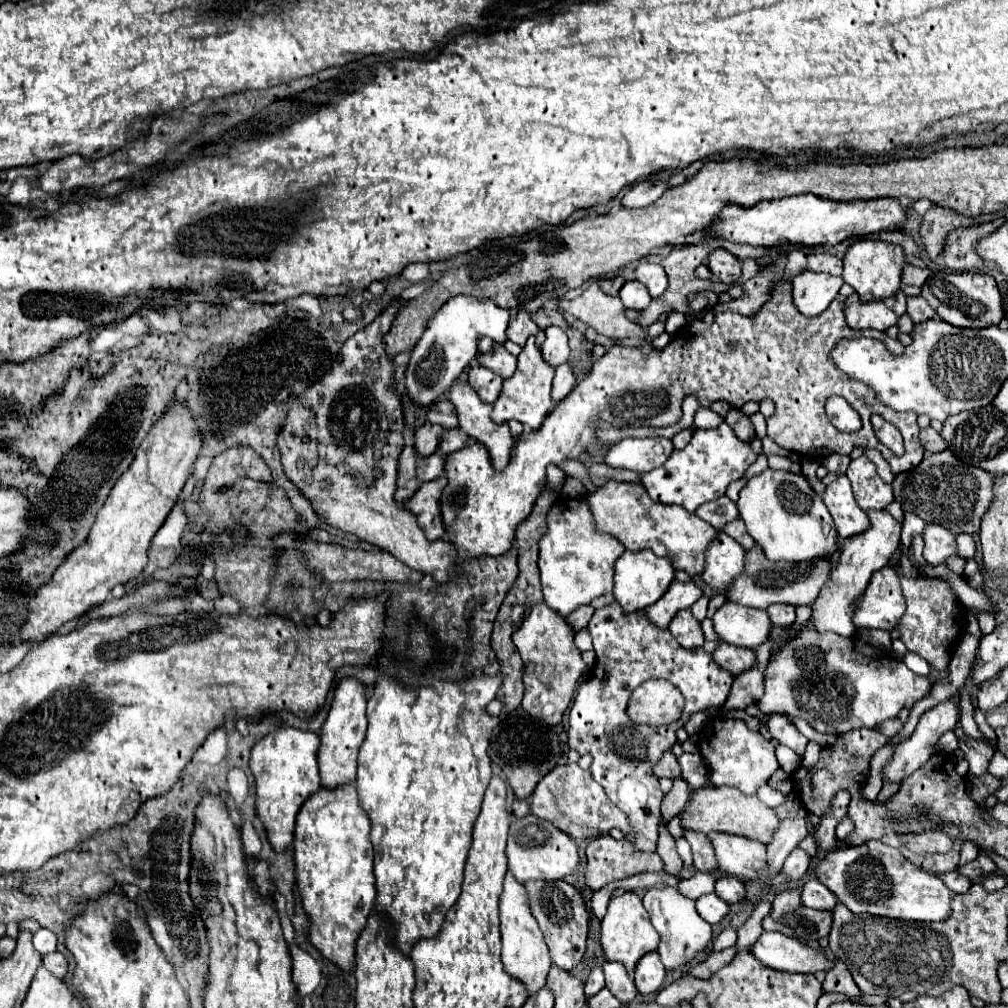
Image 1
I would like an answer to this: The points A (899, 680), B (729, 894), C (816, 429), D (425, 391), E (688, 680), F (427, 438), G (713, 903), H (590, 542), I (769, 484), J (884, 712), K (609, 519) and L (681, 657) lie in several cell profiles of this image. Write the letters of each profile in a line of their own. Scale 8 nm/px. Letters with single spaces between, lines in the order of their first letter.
A J
B
C
D
E L
F
G
H
I
K

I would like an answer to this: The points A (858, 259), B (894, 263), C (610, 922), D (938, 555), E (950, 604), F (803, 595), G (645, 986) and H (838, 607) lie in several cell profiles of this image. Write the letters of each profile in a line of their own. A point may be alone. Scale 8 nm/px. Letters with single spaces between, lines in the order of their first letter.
A B
C
D
E
F
G
H

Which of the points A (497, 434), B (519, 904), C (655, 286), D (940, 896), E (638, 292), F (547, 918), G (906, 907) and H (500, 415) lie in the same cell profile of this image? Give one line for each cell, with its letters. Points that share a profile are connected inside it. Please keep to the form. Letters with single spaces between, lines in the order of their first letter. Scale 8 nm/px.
A
B
C
D G
E
F
H

